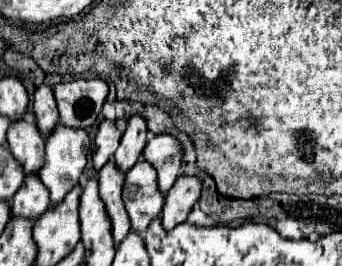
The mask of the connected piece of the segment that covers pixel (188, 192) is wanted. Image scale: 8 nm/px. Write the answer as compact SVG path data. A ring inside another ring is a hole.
M178 177L172 189L164 195L162 205L162 227L166 231L174 229L178 223L184 223L192 205L200 197L202 183L196 177Z

